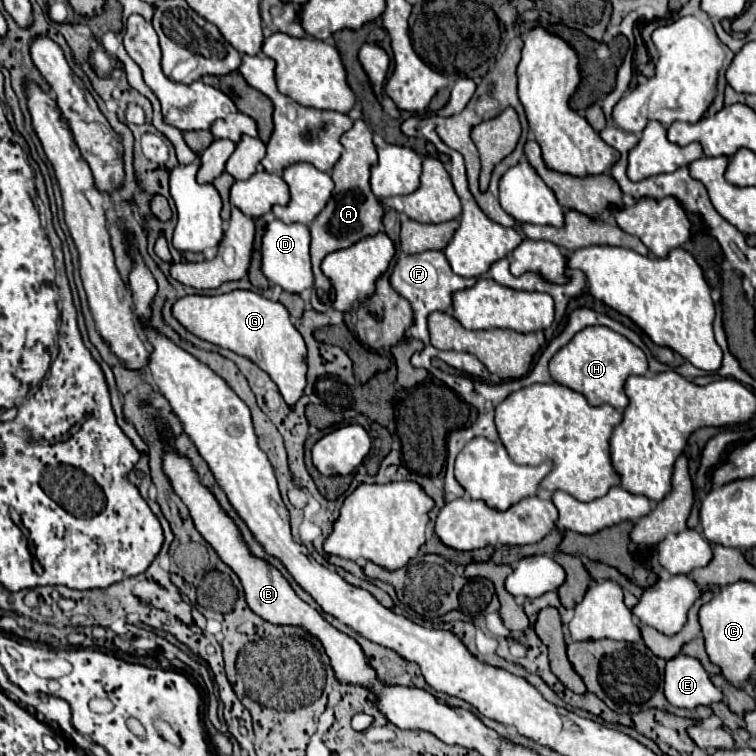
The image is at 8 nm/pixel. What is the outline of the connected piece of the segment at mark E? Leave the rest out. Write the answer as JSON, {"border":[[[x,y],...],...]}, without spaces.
{"border":[[[686,654],[666,660],[664,694],[672,706],[690,710],[700,704],[710,706],[712,702],[722,700],[722,692],[710,682],[702,664]]]}

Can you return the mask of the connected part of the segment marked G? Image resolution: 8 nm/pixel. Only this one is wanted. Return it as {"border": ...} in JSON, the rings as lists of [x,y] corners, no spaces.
{"border":[[[232,290],[218,296],[190,294],[174,304],[172,314],[188,332],[246,356],[268,372],[290,406],[294,406],[294,402],[302,396],[306,386],[306,344],[290,322],[288,310],[280,302],[268,300],[252,290]]]}

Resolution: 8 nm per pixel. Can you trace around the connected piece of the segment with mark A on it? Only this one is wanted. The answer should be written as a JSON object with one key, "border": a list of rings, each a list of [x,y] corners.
{"border":[[[362,118],[354,122],[354,126],[342,136],[342,146],[344,152],[338,158],[338,164],[332,168],[332,180],[334,180],[334,192],[332,198],[328,200],[326,208],[314,218],[310,224],[310,234],[312,234],[312,244],[310,244],[310,258],[312,258],[312,268],[314,268],[314,288],[312,288],[312,308],[318,312],[326,312],[332,308],[334,300],[334,290],[328,282],[328,278],[320,270],[320,262],[328,252],[348,248],[360,238],[368,234],[382,232],[382,206],[378,204],[378,198],[370,190],[370,166],[376,162],[376,148],[372,144],[372,134]]]}

